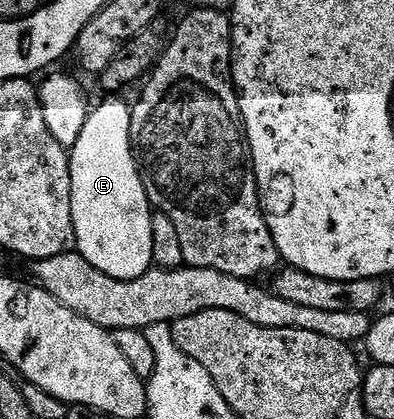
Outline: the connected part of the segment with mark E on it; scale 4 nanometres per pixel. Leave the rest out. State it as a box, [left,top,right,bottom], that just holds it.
[69,99,154,281]

